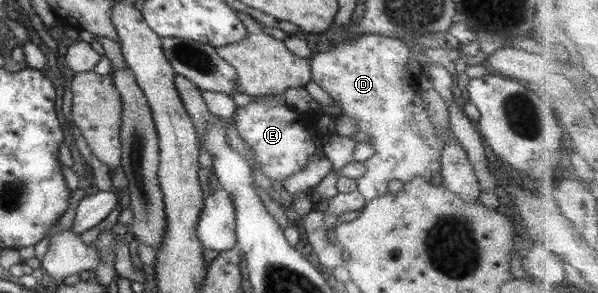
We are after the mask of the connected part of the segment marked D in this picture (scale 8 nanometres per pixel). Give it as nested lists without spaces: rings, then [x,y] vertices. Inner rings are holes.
[[[357,34],[353,40],[341,41],[328,51],[313,53],[308,59],[309,80],[338,102],[340,115],[352,118],[358,131],[368,136],[367,143],[374,148],[372,156],[363,161],[366,171],[355,180],[355,190],[364,200],[388,193],[392,180],[403,184],[414,176],[431,180],[440,168],[444,141],[430,121],[416,91],[414,77],[406,71],[408,47],[400,39]]]

